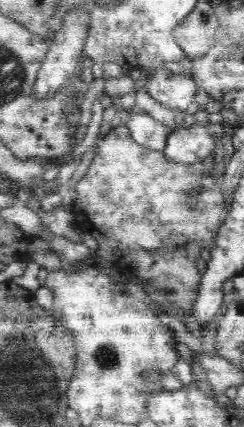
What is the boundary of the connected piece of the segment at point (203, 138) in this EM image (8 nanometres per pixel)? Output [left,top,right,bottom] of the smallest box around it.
[163,116,222,165]

